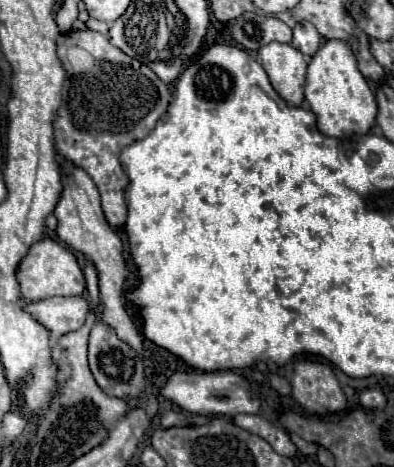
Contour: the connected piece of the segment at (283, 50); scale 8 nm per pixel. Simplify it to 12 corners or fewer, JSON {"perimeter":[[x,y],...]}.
{"perimeter":[[269,43],[259,61],[281,99],[299,107],[307,75],[303,53]]}

